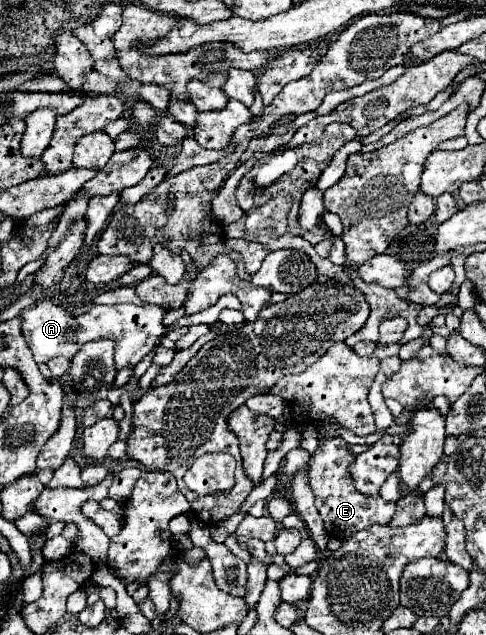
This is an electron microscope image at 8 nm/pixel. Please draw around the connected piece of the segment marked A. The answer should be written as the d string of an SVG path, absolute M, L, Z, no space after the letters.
M39 300L35 306L27 308L21 318L23 318L23 336L35 356L37 364L45 364L53 358L67 358L71 360L81 346L93 340L109 338L115 342L115 368L133 368L137 366L163 338L165 334L165 320L167 310L157 304L117 304L117 306L93 306L89 312L73 316L65 312L65 308Z

